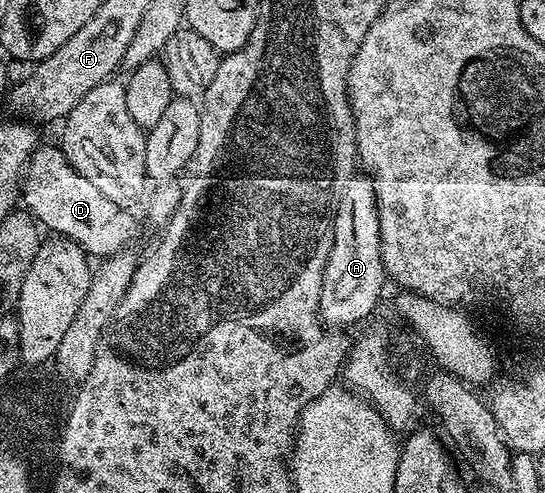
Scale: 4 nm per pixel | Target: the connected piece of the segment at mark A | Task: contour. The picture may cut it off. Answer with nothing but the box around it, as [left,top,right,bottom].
[319,175,385,326]

